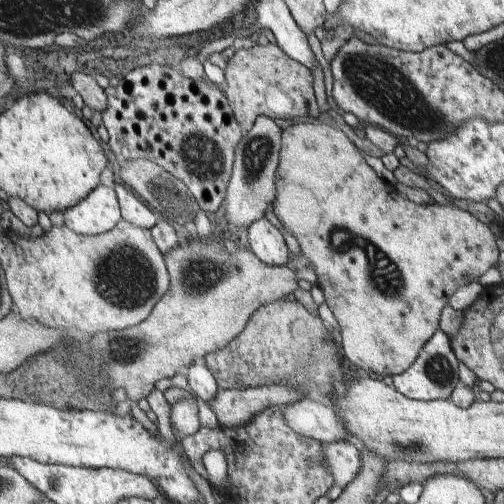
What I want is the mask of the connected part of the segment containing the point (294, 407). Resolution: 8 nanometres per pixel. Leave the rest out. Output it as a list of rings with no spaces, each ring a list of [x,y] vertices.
[[[302,398],[285,408],[284,417],[293,430],[323,444],[351,440],[350,432],[333,403],[327,406]]]

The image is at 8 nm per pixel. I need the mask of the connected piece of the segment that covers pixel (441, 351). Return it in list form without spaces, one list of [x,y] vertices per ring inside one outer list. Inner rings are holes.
[[[439,329],[434,336],[422,346],[421,352],[415,358],[414,364],[401,374],[393,375],[392,382],[403,396],[420,401],[434,401],[435,399],[449,399],[450,394],[457,388],[457,363],[450,341]]]

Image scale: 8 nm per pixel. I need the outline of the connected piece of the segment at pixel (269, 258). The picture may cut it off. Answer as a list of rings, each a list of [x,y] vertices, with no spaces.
[[[263,217],[257,219],[248,228],[249,248],[263,261],[270,265],[286,265],[293,255],[287,248],[283,232]]]

